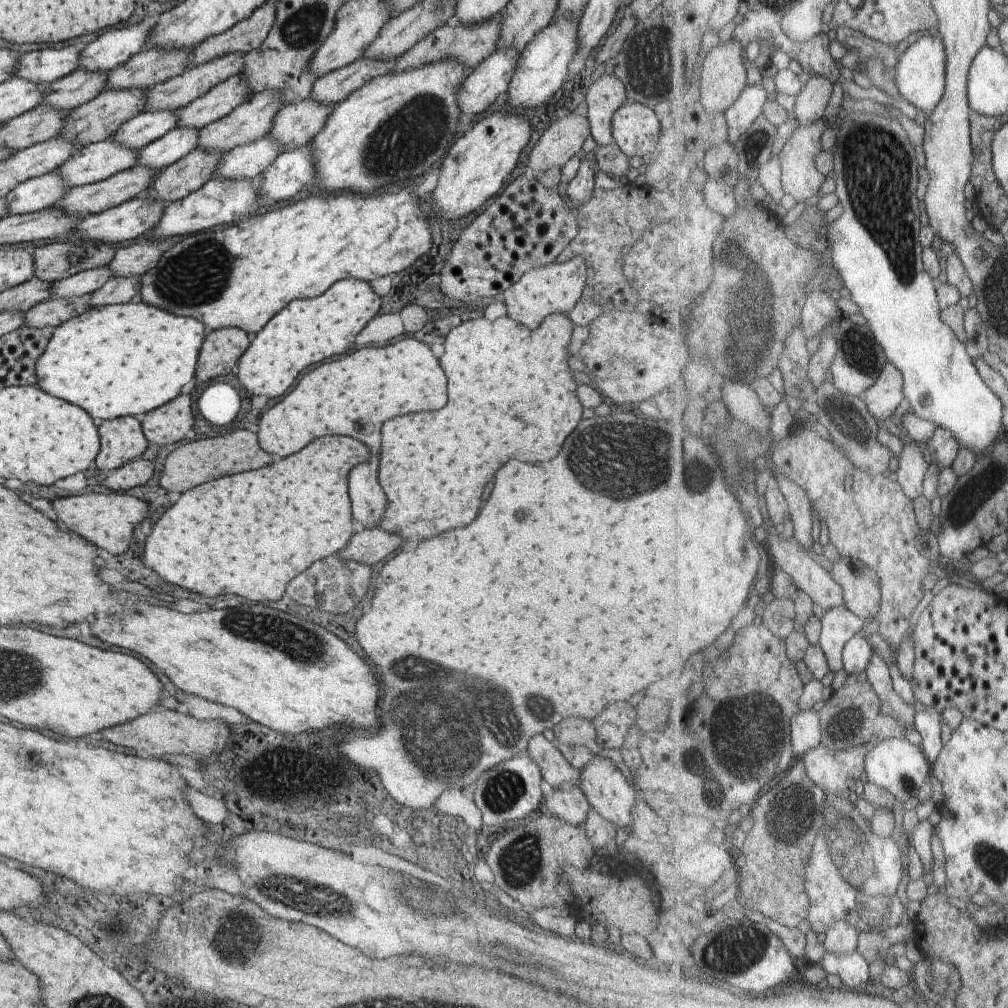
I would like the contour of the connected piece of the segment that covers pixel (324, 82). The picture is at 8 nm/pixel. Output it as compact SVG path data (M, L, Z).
M359 58L347 66L316 78L308 98L322 105L334 105L367 81L387 74L392 70L393 62Z

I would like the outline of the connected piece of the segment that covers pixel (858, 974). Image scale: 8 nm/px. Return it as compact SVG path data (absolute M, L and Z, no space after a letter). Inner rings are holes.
M859 951L853 954L835 954L826 952L820 962L831 974L838 975L843 986L851 989L862 989L871 979L869 961Z

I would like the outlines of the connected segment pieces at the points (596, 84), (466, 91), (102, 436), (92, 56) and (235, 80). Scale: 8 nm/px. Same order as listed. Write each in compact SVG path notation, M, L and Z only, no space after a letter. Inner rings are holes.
M603 73L594 80L586 91L590 145L595 148L613 142L611 134L612 114L625 102L623 83L612 74Z
M499 47L484 58L464 78L456 90L456 105L461 114L485 112L506 90L518 54L512 47Z
M126 416L97 424L100 447L94 462L100 472L119 468L122 464L137 458L149 443L143 436L139 418Z
M146 19L136 24L129 24L128 27L121 30L113 29L103 32L97 36L95 40L89 42L80 50L78 61L75 70L95 72L102 71L103 73L110 71L112 68L123 64L130 56L143 50L146 44L147 35L150 36L152 19Z
M242 74L226 78L205 94L178 109L176 128L197 131L206 124L229 114L239 103L245 102L249 94L251 93L246 86L246 77Z

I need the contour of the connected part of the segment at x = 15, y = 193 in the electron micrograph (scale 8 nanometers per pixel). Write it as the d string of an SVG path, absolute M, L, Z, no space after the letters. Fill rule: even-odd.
M55 172L17 183L4 198L7 215L24 215L48 209L68 189Z

